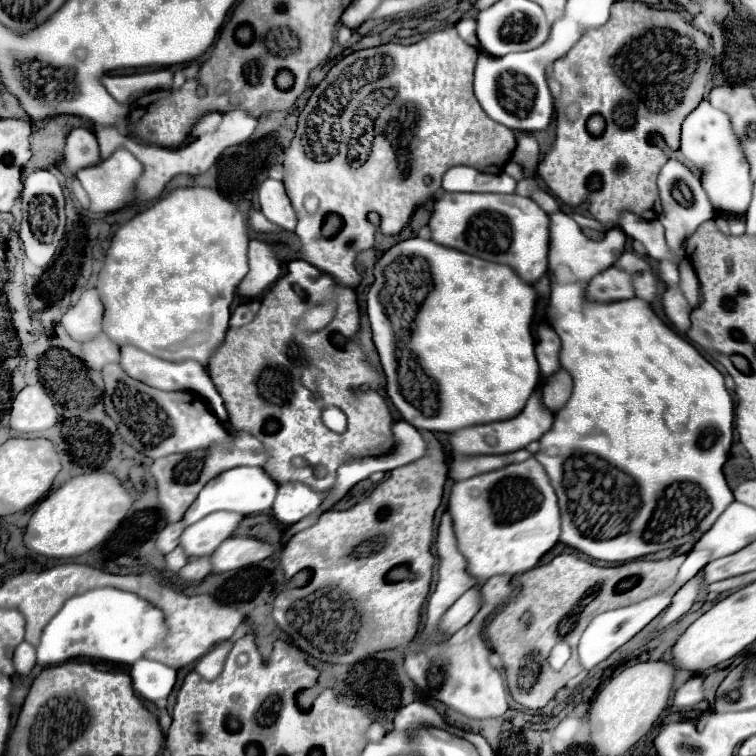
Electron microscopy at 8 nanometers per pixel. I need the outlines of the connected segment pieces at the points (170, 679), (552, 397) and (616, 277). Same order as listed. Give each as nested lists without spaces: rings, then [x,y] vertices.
[[[138,659],[130,667],[134,691],[148,701],[166,699],[176,683],[176,669],[150,659]]]
[[[560,369],[552,377],[546,379],[546,385],[542,391],[542,401],[550,411],[556,413],[566,405],[570,393],[572,393],[572,377],[566,369]]]
[[[610,267],[596,277],[590,279],[586,287],[586,297],[588,301],[598,301],[598,303],[610,303],[610,301],[622,301],[622,299],[632,299],[632,281],[628,273],[622,269]]]

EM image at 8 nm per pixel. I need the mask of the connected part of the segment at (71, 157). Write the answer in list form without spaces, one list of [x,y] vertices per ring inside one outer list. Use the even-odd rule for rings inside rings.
[[[72,129],[66,139],[66,147],[64,147],[66,167],[72,173],[76,173],[84,167],[96,165],[98,161],[100,161],[100,155],[98,155],[96,135],[88,129]]]

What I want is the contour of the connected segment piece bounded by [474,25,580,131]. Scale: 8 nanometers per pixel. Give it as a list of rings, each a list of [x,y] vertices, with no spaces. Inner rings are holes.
[[[554,25],[550,39],[538,49],[504,57],[492,57],[480,51],[474,69],[474,95],[486,111],[486,115],[514,131],[546,129],[554,113],[554,99],[546,83],[546,65],[564,57],[570,51],[570,47],[578,41],[578,37],[578,31],[566,31],[564,27]]]

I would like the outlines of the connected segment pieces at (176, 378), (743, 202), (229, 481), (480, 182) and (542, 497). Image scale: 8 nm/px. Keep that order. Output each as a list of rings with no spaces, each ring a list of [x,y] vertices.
[[[124,345],[120,347],[120,367],[124,369],[124,373],[132,379],[138,379],[142,381],[144,385],[150,385],[154,389],[160,389],[160,391],[194,391],[198,393],[202,399],[210,401],[210,409],[214,411],[214,415],[226,423],[228,421],[228,415],[226,415],[226,409],[224,409],[224,403],[222,403],[222,397],[218,395],[214,383],[210,381],[206,369],[196,363],[196,361],[182,361],[182,363],[170,363],[170,361],[164,361],[164,359],[158,359],[158,357],[152,357],[150,353],[144,353],[136,347],[130,347],[130,345]]]
[[[706,99],[684,119],[680,155],[700,171],[700,183],[708,193],[716,211],[742,217],[752,199],[752,179],[748,175],[748,161],[740,153],[740,141],[732,133],[728,115],[714,109]]]
[[[236,467],[236,469],[224,471],[218,477],[214,477],[212,481],[208,481],[208,485],[200,491],[200,497],[196,497],[196,501],[190,505],[188,513],[182,517],[182,523],[184,523],[184,527],[188,527],[214,511],[234,511],[240,515],[268,511],[274,503],[276,489],[278,489],[278,485],[260,467]]]
[[[452,167],[442,177],[444,191],[482,191],[482,193],[514,193],[516,181],[506,173],[482,173],[472,167]]]
[[[534,457],[500,471],[456,481],[450,491],[448,513],[454,521],[458,549],[468,561],[468,573],[476,579],[502,573],[516,577],[532,569],[558,543],[560,535],[558,499]]]

